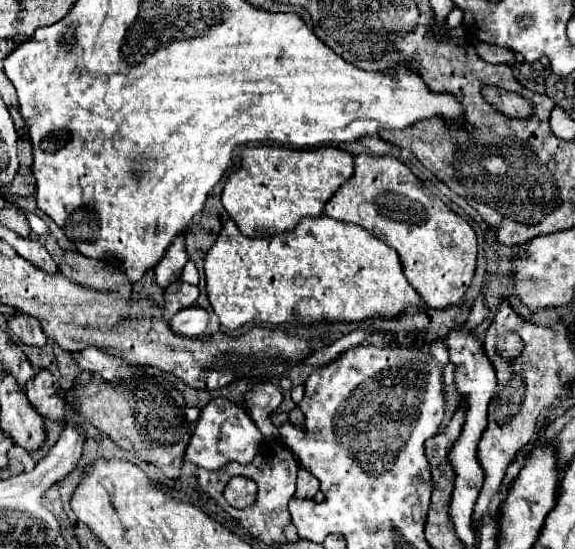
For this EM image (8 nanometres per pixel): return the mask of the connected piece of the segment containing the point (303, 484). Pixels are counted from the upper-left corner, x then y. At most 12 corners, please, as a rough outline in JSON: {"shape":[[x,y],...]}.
{"shape":[[299,469],[299,499],[313,499],[319,491],[317,481],[309,471]]}

